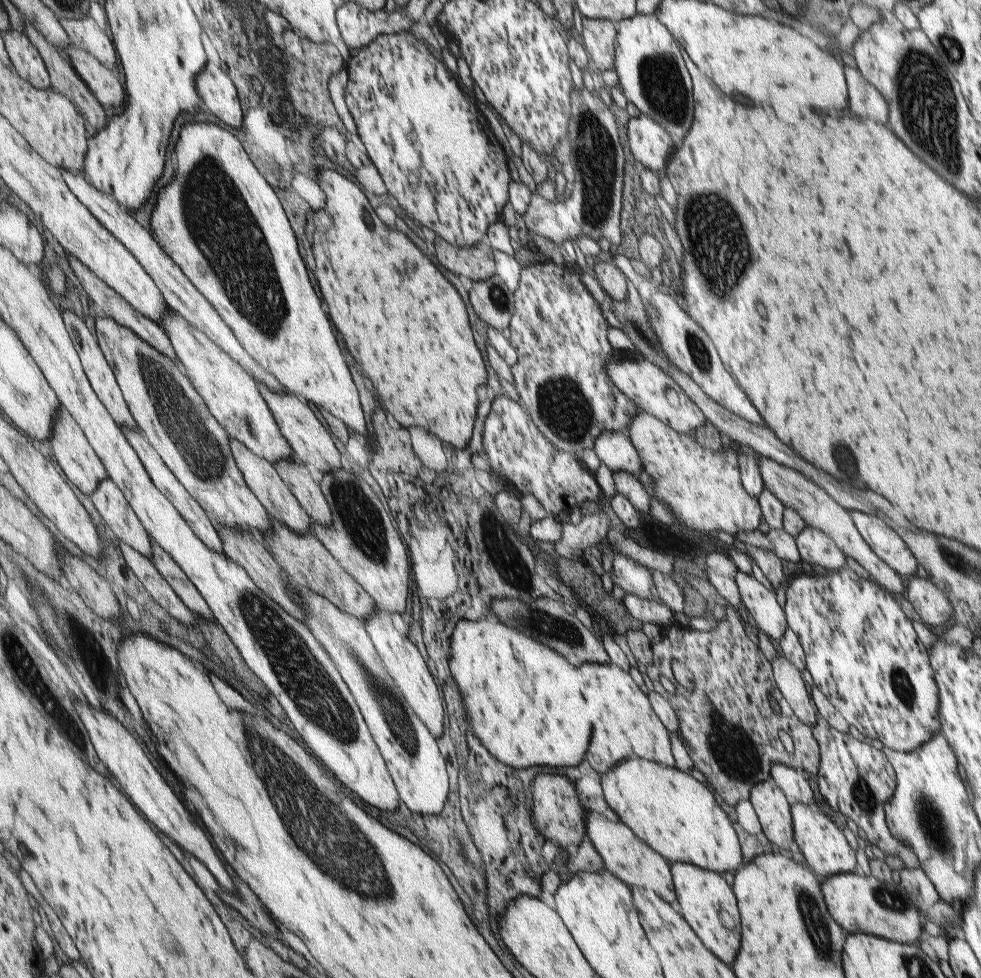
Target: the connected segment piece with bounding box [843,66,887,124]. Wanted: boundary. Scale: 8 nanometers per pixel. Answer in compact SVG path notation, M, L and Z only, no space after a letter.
M845 66L843 72L845 72L845 80L847 80L847 94L849 94L847 108L849 108L851 116L857 114L857 116L865 116L865 118L885 124L887 106L885 106L885 100L879 96L879 92L863 80L857 67Z

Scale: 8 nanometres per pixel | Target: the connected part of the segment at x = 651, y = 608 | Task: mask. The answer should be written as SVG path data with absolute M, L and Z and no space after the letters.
M624 594L622 604L629 616L641 624L655 624L659 628L670 627L675 624L673 612L663 605L661 600L656 603L635 595Z

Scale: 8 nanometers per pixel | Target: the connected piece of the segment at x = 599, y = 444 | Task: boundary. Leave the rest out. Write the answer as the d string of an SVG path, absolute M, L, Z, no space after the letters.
M603 431L595 440L592 450L612 474L621 471L639 477L642 470L641 461L628 439L627 432Z

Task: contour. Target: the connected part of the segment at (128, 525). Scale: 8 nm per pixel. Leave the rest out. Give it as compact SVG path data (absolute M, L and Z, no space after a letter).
M111 478L105 479L92 494L91 500L112 532L139 552L153 560L153 538L127 500L122 488Z

